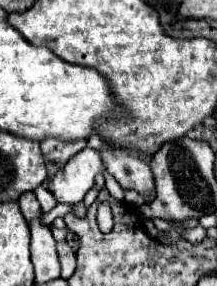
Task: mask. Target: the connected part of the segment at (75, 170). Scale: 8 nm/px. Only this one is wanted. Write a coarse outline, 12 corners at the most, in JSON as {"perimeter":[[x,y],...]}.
{"perimeter":[[87,147],[45,187],[57,203],[79,203],[103,163]]}

